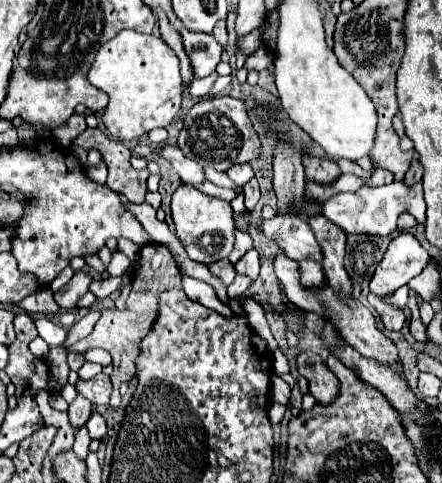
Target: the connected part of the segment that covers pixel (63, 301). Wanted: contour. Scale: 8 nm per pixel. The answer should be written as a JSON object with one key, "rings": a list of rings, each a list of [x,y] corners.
{"rings":[[[76,272],[74,278],[58,292],[54,292],[54,300],[56,304],[62,308],[62,310],[70,310],[76,306],[76,302],[88,292],[88,286],[90,286],[92,278],[88,274],[82,274],[82,272]]]}

